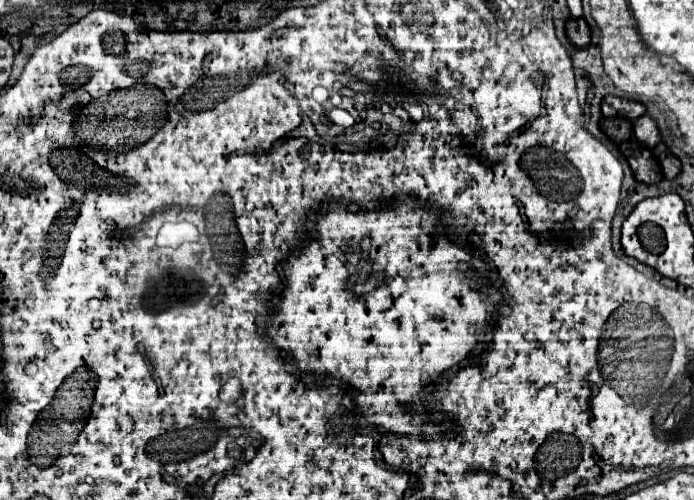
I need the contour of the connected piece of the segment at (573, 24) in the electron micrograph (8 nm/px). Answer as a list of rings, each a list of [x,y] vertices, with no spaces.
[[[583,17],[569,19],[567,25],[565,25],[565,31],[567,31],[569,41],[579,49],[585,49],[589,45],[589,41],[591,41],[591,33],[589,33],[589,27],[587,27]]]

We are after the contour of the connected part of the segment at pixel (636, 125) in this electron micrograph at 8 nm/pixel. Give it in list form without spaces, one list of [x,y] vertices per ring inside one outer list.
[[[643,115],[643,117],[639,117],[637,121],[633,121],[633,133],[635,133],[635,137],[641,141],[641,143],[645,143],[647,147],[655,147],[657,143],[659,143],[659,131],[657,131],[657,125],[655,125],[655,121],[649,117],[649,115]]]

